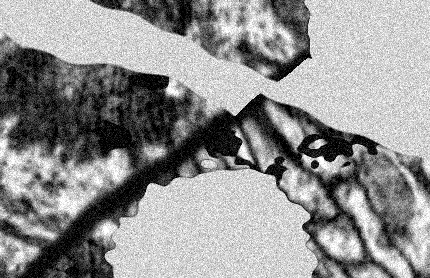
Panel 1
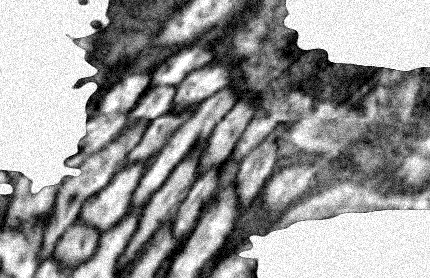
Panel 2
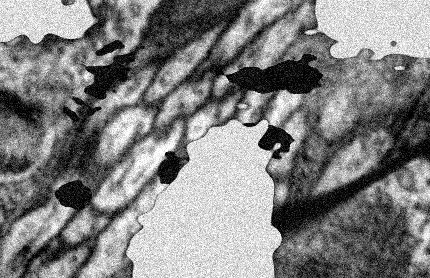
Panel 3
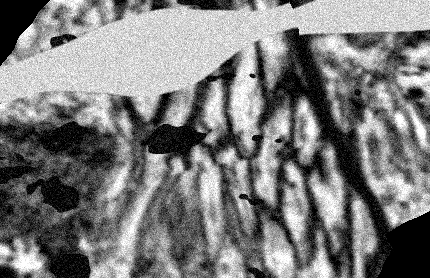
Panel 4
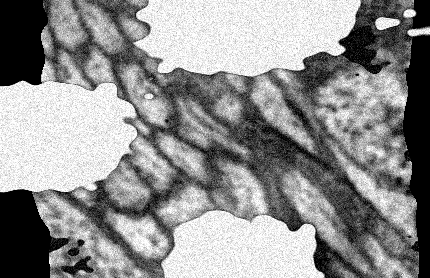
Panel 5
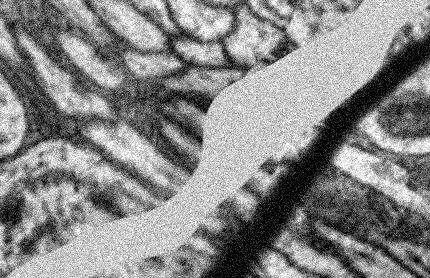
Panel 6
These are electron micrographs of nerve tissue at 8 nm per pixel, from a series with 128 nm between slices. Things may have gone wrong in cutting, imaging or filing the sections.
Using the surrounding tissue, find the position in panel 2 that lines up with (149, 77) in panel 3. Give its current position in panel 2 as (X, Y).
(125, 63)

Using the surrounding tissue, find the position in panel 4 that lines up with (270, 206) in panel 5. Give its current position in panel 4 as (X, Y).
(221, 94)

